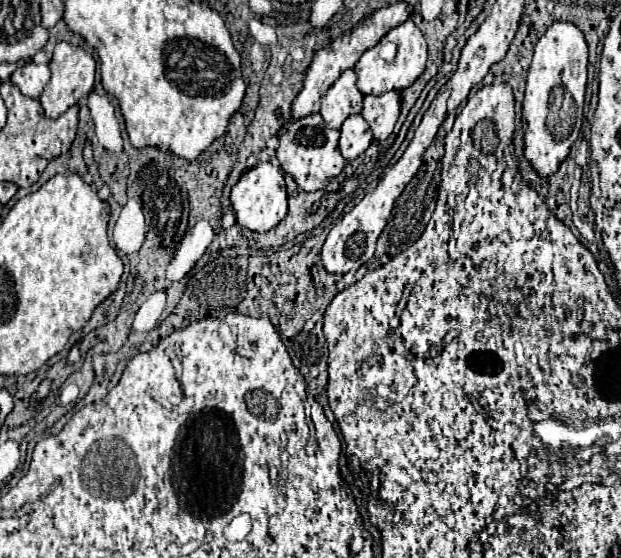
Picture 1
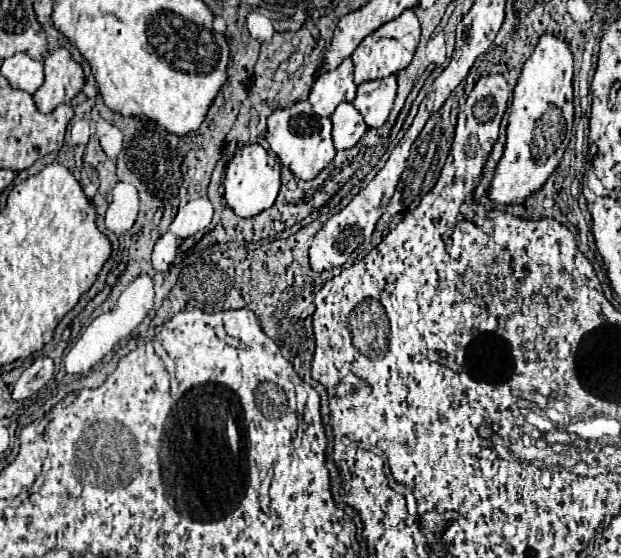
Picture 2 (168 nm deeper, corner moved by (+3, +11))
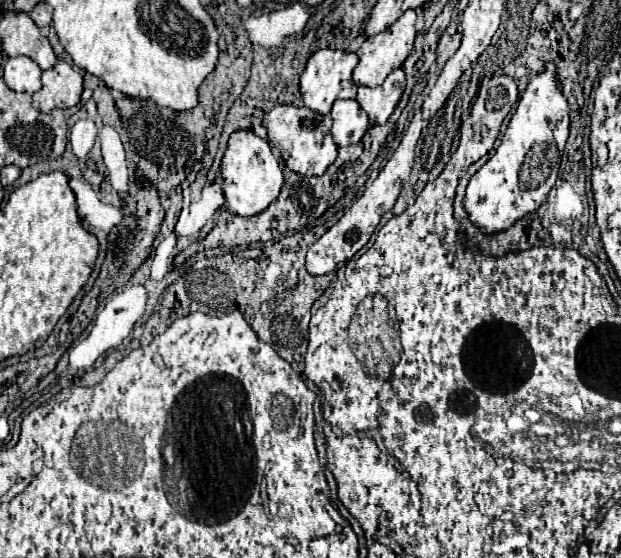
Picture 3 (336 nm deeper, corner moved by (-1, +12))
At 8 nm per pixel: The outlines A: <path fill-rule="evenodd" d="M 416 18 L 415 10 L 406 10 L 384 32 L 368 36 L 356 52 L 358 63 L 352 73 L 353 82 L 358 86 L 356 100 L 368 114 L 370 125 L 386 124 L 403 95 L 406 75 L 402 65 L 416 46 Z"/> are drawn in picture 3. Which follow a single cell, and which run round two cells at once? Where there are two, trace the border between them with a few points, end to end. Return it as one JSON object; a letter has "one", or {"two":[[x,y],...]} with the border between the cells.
{"A":{"two":[[401,67],[396,67],[378,85],[369,87],[361,84],[358,87]]}}

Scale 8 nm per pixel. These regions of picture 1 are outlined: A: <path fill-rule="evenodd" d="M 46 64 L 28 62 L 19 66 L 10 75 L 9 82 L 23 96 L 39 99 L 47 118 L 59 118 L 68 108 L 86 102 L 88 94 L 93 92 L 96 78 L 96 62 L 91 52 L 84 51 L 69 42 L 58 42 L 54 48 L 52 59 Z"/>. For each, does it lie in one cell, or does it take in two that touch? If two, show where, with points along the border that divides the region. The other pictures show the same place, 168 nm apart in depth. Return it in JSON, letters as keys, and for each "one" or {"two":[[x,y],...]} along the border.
{"A":{"two":[[49,65],[50,77],[39,98]]}}

